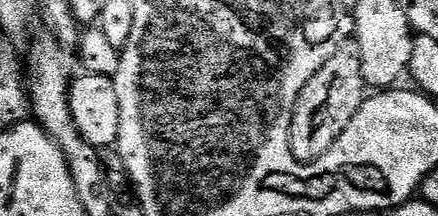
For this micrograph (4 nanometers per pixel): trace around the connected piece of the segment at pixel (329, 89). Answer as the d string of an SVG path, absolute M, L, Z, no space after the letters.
M347 42L342 45L314 77L304 86L298 96L296 110L290 127L290 145L292 154L299 164L312 163L320 158L340 136L353 115L361 108L364 99L364 81L362 78L362 59L358 56L357 47Z

